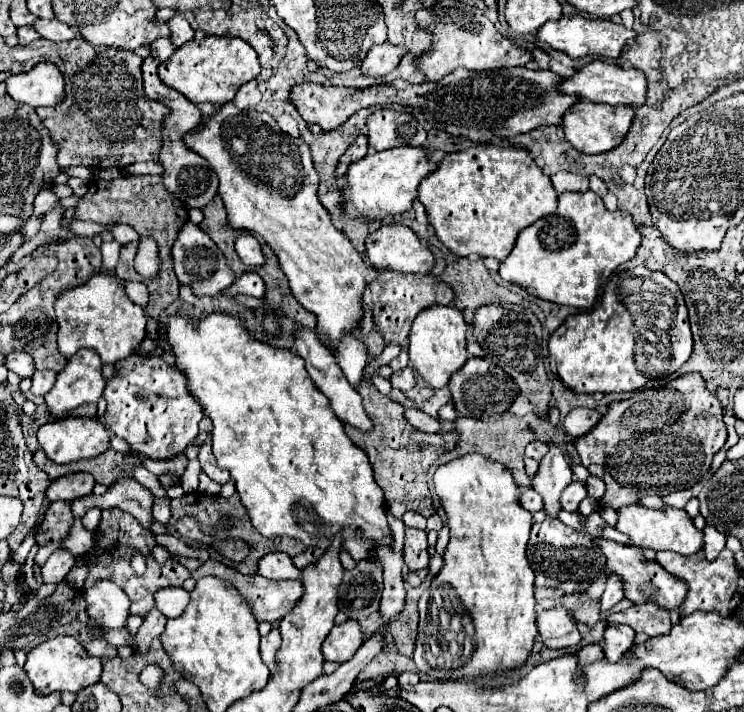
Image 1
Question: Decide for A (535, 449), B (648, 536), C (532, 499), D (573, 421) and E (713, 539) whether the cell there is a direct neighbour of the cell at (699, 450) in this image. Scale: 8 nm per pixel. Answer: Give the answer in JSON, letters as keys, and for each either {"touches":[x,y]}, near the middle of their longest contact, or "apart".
{"A":"apart","B":{"touches":[628,504]},"C":"apart","D":{"touches":[589,430]},"E":"apart"}

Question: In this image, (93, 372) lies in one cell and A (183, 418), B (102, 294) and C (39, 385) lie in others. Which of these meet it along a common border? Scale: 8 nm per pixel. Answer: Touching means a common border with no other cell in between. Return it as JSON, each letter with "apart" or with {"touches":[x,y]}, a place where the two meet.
{"A":{"touches":[104,388]},"B":{"touches":[88,348]},"C":{"touches":[52,386]}}

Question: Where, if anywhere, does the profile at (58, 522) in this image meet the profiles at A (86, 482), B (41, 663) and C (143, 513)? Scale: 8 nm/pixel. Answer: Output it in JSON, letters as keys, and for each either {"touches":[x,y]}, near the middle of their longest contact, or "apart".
{"A":{"touches":[60,500]},"B":"apart","C":{"touches":[71,509]}}

